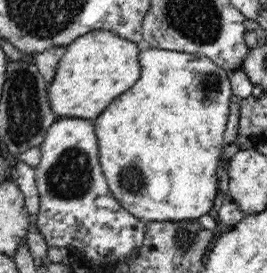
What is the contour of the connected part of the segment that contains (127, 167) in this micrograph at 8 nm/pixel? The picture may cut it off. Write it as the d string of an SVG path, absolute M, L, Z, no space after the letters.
M143 46L141 53L139 53L139 62L141 62L141 77L139 77L137 83L117 97L117 99L109 102L109 105L94 119L94 128L100 151L100 164L103 168L104 176L117 203L144 224L198 221L201 217L211 213L211 209L215 205L215 199L217 199L217 191L219 191L217 188L217 181L219 181L217 169L219 169L220 160L227 145L223 135L225 135L225 130L227 129L229 101L232 97L232 86L229 74L227 74L228 70L201 54L153 49L146 46Z

